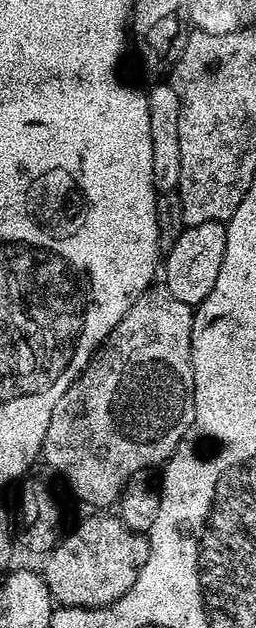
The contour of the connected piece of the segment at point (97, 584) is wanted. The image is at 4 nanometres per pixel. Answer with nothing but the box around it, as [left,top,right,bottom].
[41,511,151,609]

